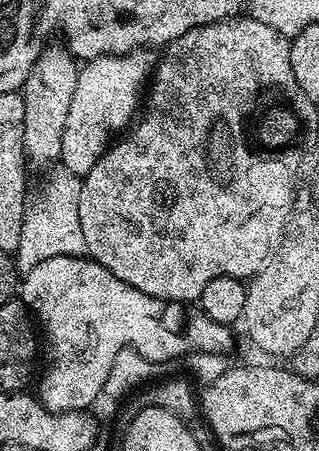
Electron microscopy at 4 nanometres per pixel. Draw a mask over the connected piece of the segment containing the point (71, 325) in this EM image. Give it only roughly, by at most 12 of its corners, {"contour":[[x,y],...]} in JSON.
{"contour":[[88,256],[20,279],[53,414],[100,399],[121,350],[225,354],[234,331]]}

